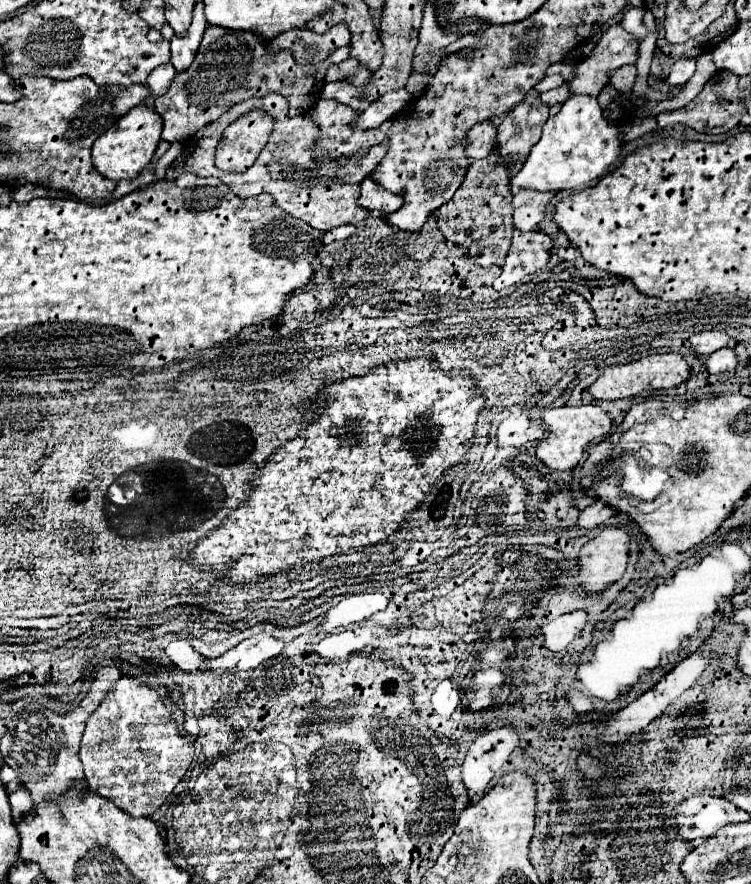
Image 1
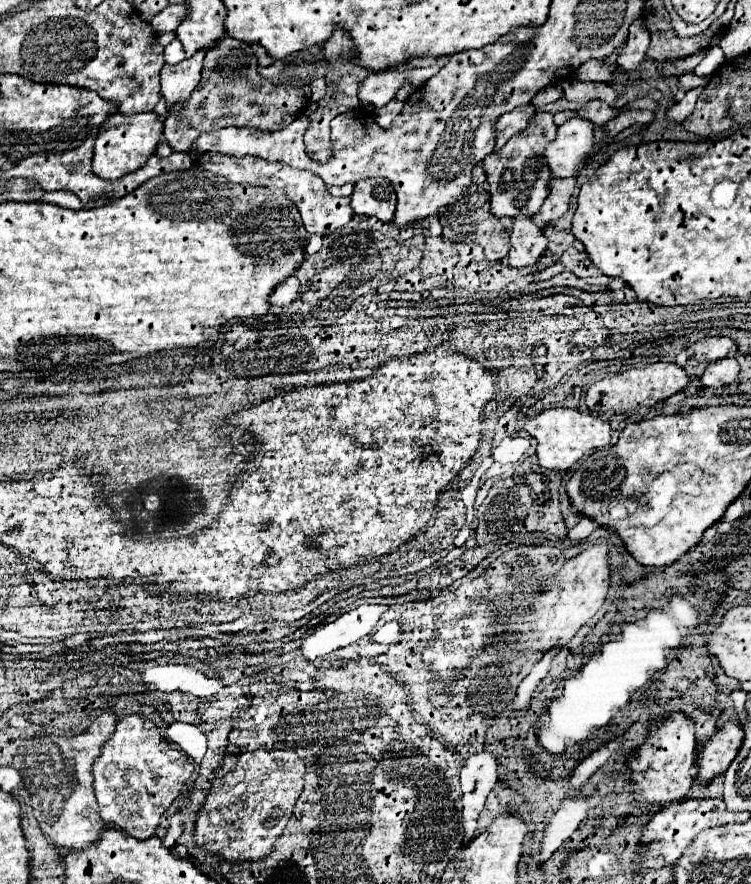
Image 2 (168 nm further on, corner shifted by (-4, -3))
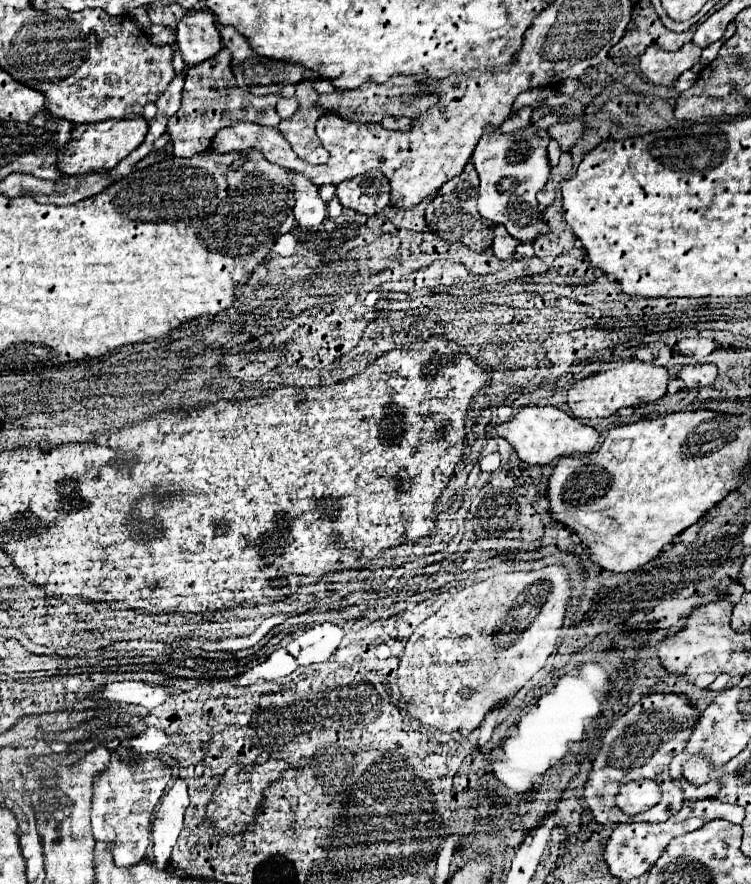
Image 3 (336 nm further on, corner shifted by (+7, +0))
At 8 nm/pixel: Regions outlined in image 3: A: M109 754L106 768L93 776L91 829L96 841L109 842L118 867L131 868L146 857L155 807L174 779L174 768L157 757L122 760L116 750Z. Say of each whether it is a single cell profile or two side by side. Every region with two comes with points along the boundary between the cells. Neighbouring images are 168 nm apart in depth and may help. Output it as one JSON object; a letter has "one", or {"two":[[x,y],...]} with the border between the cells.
{"A":"one"}

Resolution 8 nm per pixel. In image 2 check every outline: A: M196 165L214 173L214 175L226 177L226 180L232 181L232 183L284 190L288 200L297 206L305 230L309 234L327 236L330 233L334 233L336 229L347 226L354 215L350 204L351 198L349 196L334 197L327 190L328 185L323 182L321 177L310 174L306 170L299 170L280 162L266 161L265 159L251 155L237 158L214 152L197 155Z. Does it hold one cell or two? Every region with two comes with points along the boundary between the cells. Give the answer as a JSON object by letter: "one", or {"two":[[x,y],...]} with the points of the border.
{"A":"one"}

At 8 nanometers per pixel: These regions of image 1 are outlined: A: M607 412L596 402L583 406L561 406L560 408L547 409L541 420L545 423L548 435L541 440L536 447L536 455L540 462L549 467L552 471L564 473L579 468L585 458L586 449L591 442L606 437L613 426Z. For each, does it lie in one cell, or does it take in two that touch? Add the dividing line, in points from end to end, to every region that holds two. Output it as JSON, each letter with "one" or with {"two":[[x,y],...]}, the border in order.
{"A":"one"}

